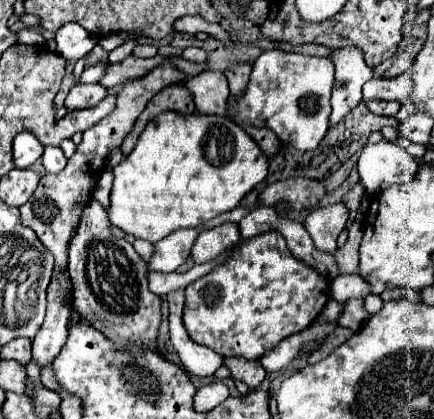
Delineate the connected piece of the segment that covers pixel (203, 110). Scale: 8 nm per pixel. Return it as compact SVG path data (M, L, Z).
M204 70L198 76L192 76L184 86L190 90L194 106L200 114L222 116L226 112L226 100L230 90L222 72Z

